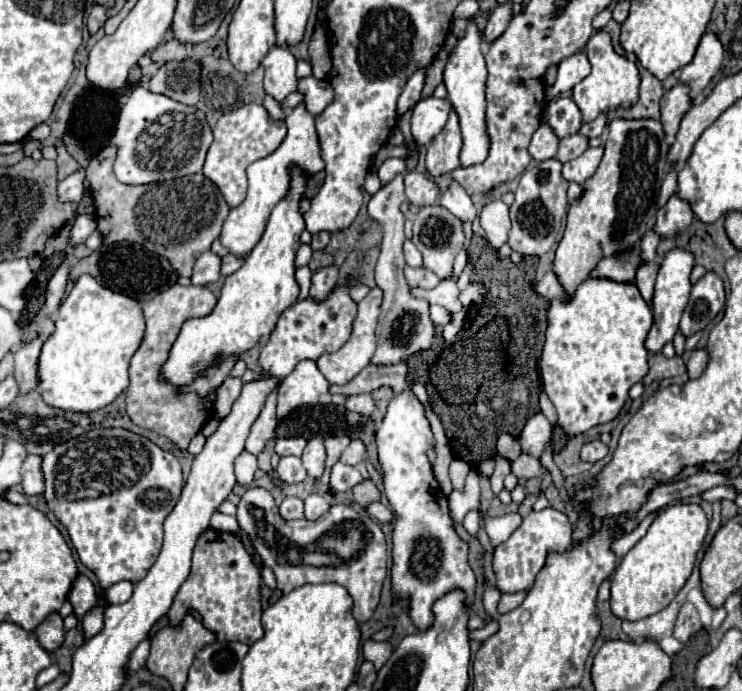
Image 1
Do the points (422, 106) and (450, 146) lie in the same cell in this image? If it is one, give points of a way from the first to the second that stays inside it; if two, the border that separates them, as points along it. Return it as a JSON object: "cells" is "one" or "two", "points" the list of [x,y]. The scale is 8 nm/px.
{"cells":"two","points":[[424,149],[443,130],[452,109]]}

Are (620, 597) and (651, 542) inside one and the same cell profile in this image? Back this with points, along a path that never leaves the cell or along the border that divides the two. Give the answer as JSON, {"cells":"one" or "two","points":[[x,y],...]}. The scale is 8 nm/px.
{"cells":"one","points":[[617,592],[630,589]]}

